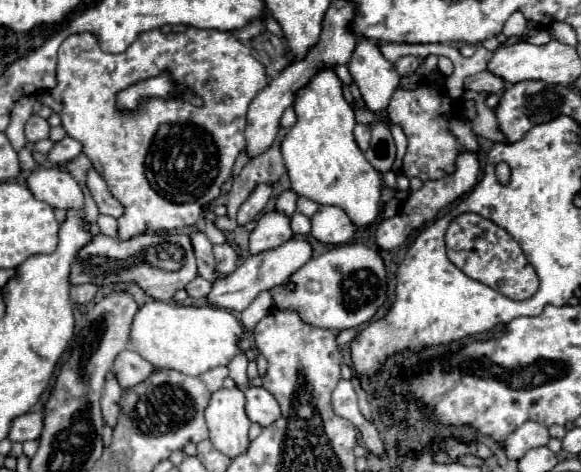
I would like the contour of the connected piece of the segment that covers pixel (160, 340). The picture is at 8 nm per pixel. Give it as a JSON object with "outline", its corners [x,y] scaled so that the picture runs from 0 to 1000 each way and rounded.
{"outline":[[[260,636],[232,665],[222,725],[232,746],[239,746],[270,780],[294,780],[325,797],[343,797],[363,780],[391,775],[415,746],[415,712],[415,682],[387,653],[294,648]]]}

